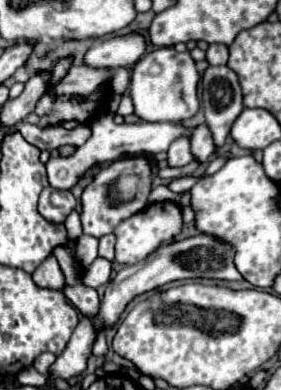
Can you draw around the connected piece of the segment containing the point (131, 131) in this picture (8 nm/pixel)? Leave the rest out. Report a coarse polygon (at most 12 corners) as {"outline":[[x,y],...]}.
{"outline":[[101,113],[73,155],[53,157],[47,177],[73,189],[123,153],[157,155],[189,135],[177,123],[121,123]]}

